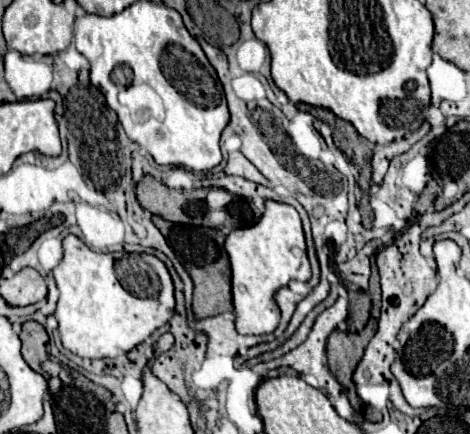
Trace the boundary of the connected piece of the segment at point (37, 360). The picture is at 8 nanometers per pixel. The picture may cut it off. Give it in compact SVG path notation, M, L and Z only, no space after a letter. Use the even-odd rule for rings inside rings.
M28 320L22 324L22 332L20 332L20 340L22 340L22 356L28 362L28 366L40 374L44 374L44 370L40 368L40 364L50 358L50 350L48 350L48 334L44 330L42 324Z

